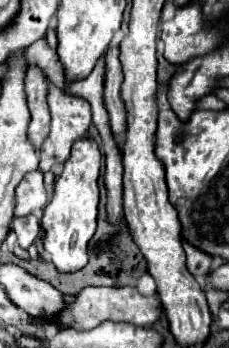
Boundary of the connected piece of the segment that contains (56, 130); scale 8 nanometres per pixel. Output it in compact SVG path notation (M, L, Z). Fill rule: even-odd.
M52 83L48 105L52 113L52 129L40 149L40 171L50 171L54 165L64 163L70 157L72 143L88 133L92 119L88 101L64 93Z

